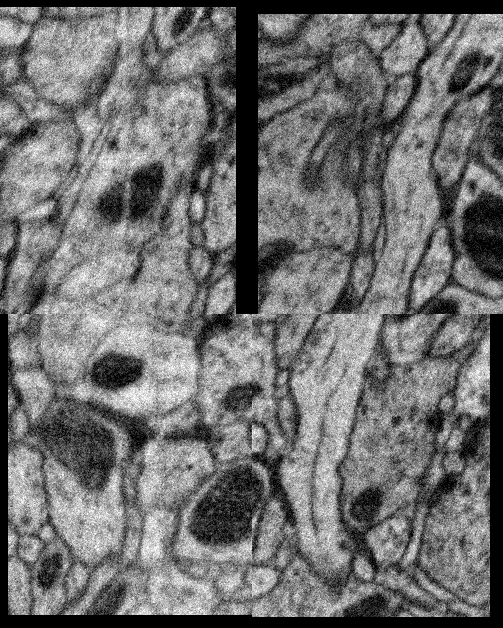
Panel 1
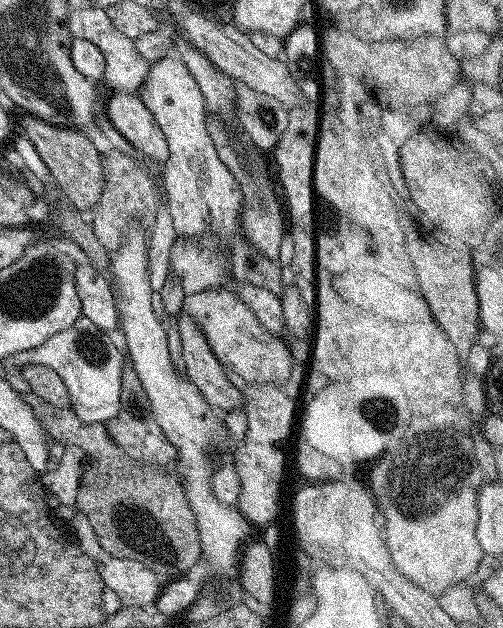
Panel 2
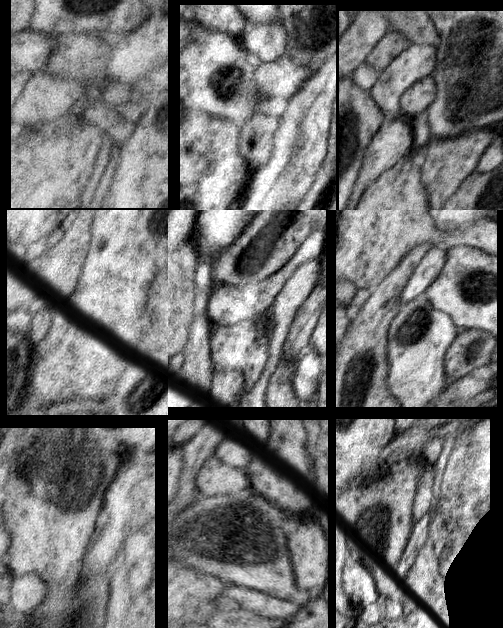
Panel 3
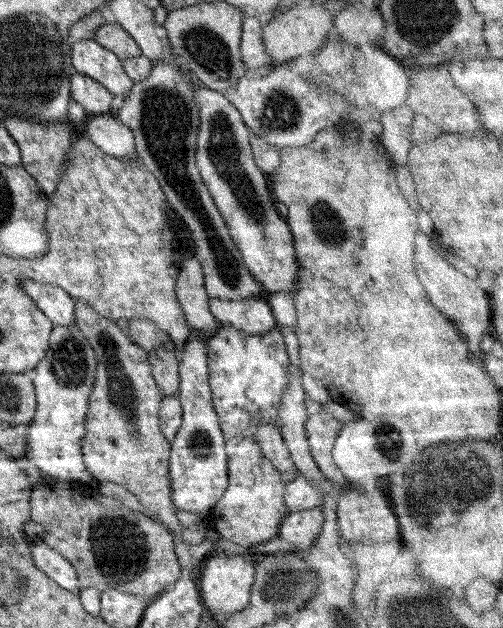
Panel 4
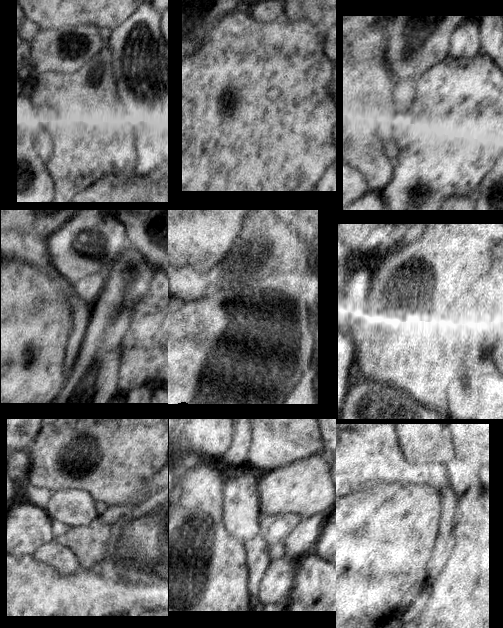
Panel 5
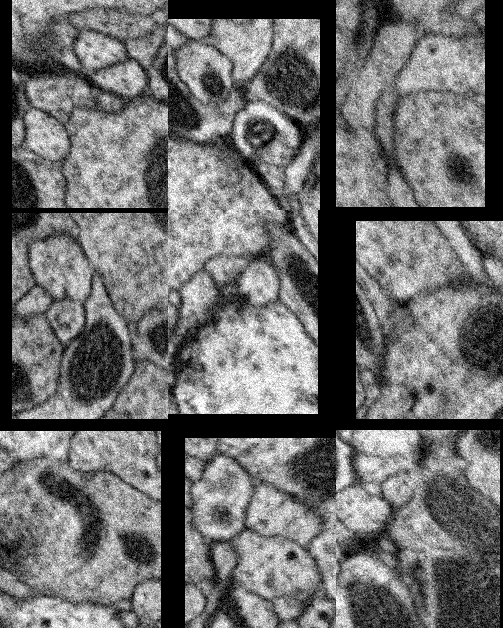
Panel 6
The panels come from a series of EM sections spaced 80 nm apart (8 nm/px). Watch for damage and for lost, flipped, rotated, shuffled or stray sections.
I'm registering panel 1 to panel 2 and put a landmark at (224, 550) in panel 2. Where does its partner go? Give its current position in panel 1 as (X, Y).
(314, 497)

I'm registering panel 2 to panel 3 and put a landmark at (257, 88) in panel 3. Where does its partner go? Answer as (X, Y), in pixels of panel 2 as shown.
(273, 78)

